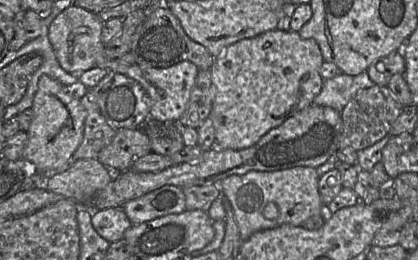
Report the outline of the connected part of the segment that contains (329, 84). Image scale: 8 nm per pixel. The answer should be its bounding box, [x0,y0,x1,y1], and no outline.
[313,71,375,113]

